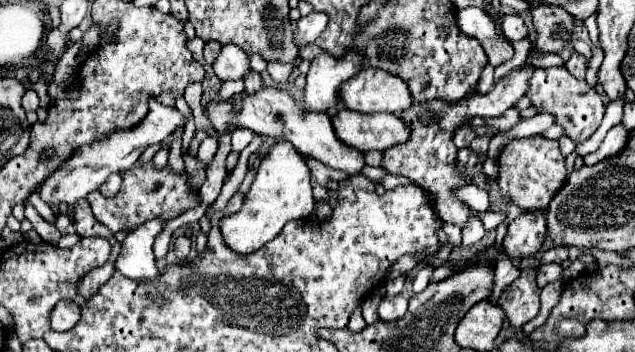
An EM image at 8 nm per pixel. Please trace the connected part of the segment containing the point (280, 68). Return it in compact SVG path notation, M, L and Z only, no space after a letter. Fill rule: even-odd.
M278 61L268 62L267 71L276 83L286 83L292 72L296 61L280 63Z

